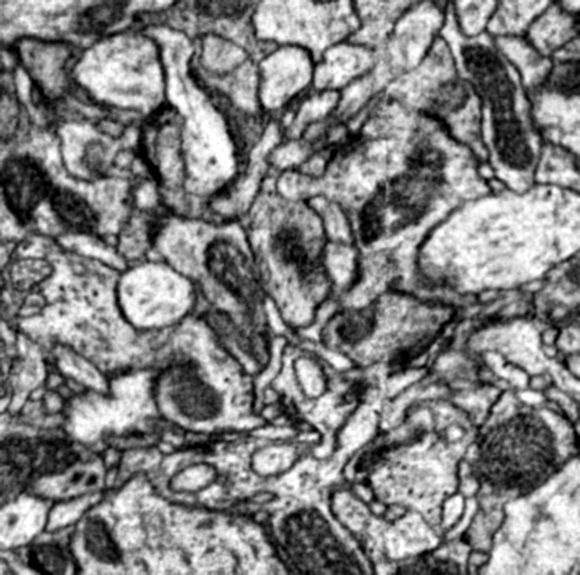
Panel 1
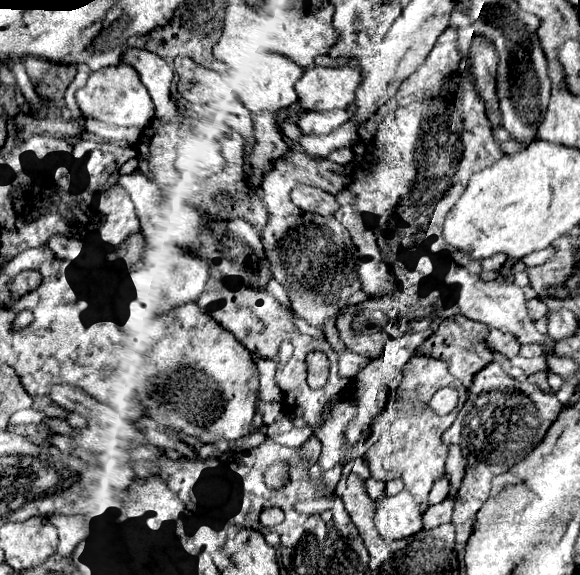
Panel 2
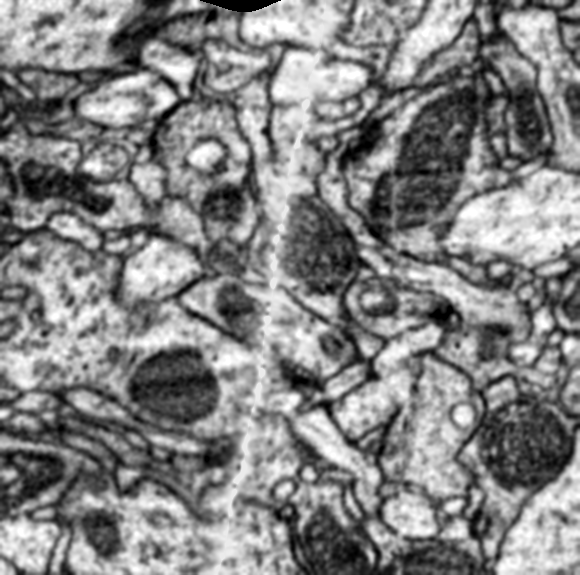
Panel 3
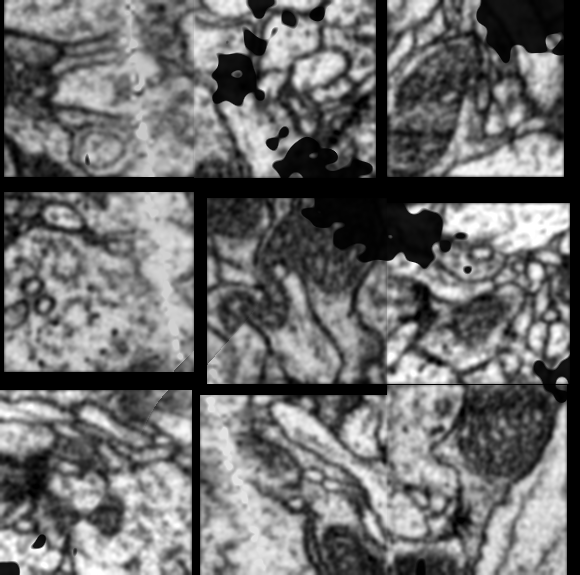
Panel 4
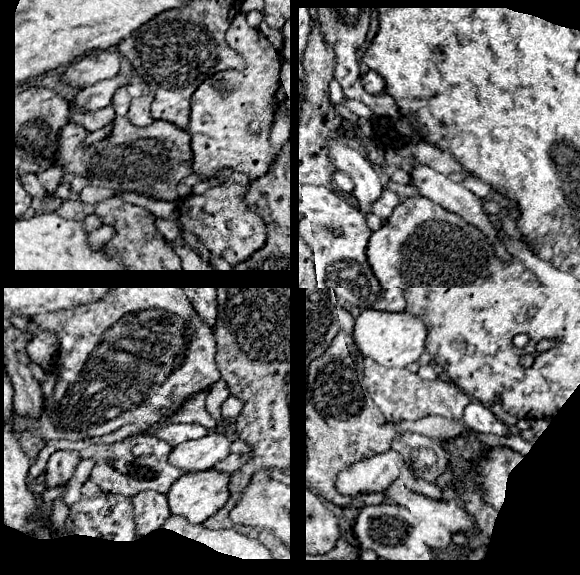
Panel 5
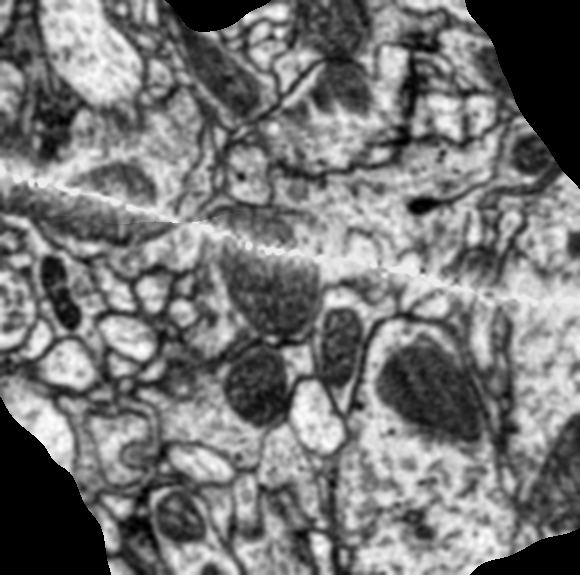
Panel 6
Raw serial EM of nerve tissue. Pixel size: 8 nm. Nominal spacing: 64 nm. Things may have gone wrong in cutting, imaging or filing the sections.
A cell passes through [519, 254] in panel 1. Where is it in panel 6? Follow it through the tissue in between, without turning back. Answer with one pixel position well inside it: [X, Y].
[83, 44]

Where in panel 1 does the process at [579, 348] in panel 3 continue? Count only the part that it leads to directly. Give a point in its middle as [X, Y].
[569, 341]

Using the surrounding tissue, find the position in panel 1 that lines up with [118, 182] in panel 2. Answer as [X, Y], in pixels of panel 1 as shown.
[117, 172]

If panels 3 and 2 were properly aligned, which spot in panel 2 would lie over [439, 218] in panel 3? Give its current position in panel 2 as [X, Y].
[452, 199]

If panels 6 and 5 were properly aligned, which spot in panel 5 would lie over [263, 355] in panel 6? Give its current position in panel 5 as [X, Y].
[319, 368]

